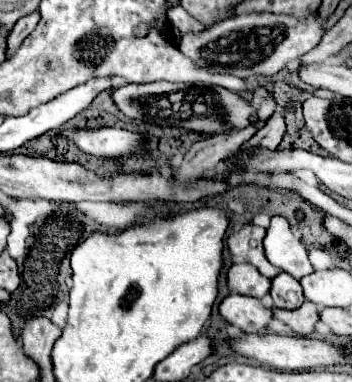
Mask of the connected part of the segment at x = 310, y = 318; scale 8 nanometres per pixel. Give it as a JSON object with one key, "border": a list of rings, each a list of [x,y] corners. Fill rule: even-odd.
{"border":[[[305,303],[299,309],[293,309],[293,311],[277,309],[277,307],[271,307],[271,311],[273,311],[275,319],[287,323],[297,335],[309,335],[313,331],[315,321],[319,319],[319,307],[313,305],[313,303],[311,305]]]}

